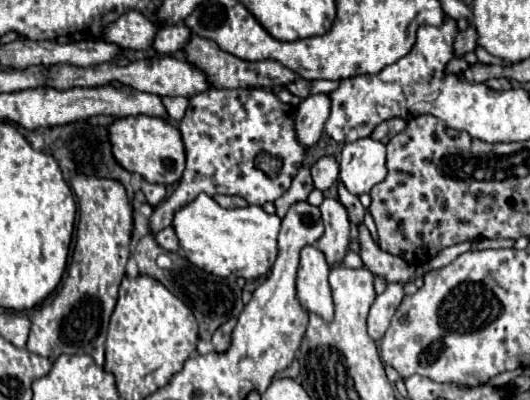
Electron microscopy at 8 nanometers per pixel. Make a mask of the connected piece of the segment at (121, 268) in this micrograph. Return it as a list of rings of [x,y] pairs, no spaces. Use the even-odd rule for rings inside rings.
[[[77,174],[71,180],[71,188],[79,202],[79,224],[75,250],[67,268],[67,280],[51,300],[31,312],[27,350],[49,360],[59,358],[61,354],[89,354],[97,366],[103,366],[107,324],[117,304],[117,290],[131,254],[133,210],[125,196],[125,188],[121,188],[115,180]]]

